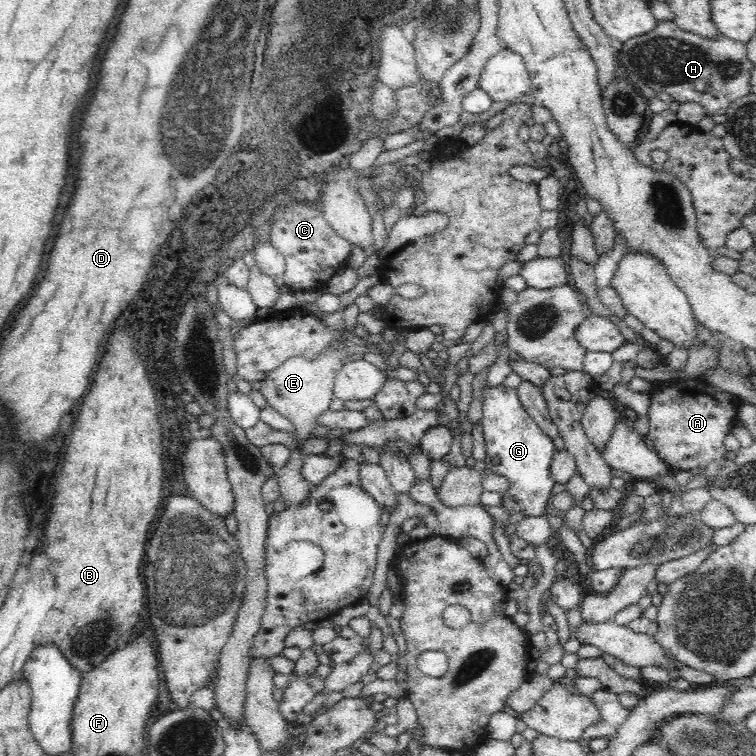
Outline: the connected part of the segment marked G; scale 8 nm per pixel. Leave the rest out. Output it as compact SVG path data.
M486 382L485 387L481 390L481 395L483 396L481 425L487 453L484 461L488 470L504 476L509 481L509 488L502 493L499 505L510 510L513 520L521 516L547 518L552 532L550 542L552 550L557 558L567 558L572 553L558 537L559 530L567 525L566 519L560 518L560 516L550 516L546 510L548 500L552 500L558 490L557 484L550 478L550 464L557 452L552 444L552 438L546 436L535 420L526 412L516 388L506 386L504 383L490 388Z

